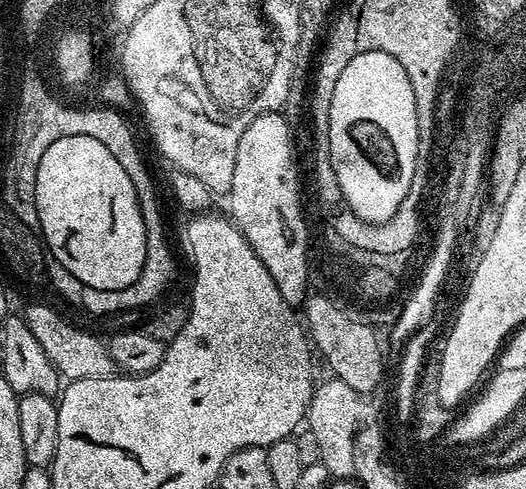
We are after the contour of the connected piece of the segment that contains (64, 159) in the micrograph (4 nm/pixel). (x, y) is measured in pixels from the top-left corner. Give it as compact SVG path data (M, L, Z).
M67 135L67 139L55 139L43 159L39 159L39 171L35 175L35 207L41 234L55 261L71 271L77 281L96 289L125 289L143 271L147 239L141 208L131 183L131 175L123 171L119 159L93 139L91 135Z

